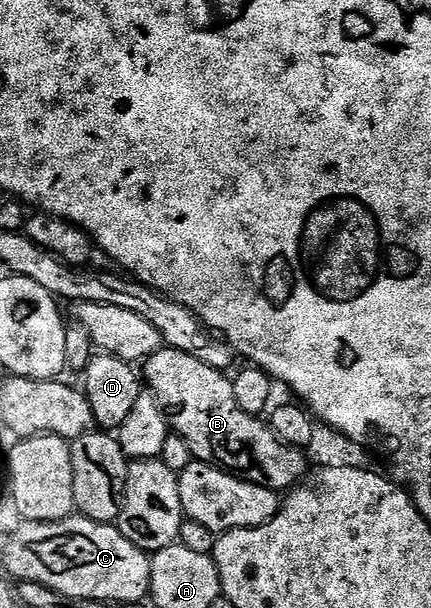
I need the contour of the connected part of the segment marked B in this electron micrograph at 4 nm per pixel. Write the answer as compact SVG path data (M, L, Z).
M163 346L144 361L144 380L165 412L169 427L186 439L193 459L217 464L244 480L275 490L289 490L305 477L305 455L283 444L262 416L240 410L233 379L223 369L208 366L184 350Z

